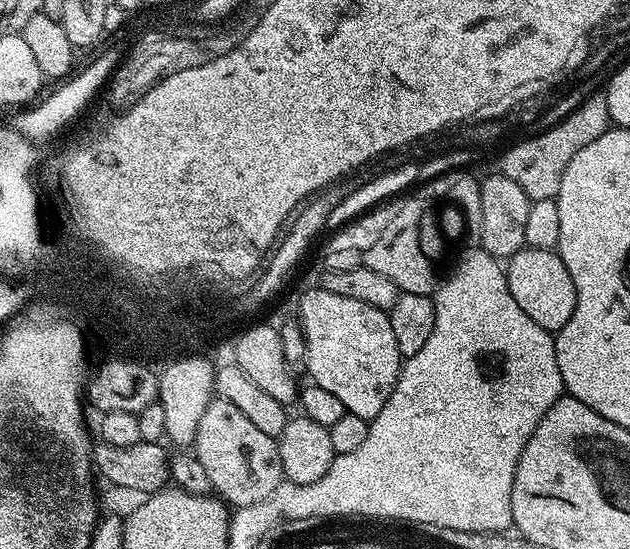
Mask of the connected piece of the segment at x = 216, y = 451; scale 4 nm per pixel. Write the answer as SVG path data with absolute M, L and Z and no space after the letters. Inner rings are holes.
M215 398L210 401L208 410L204 410L204 418L200 418L192 452L204 466L213 491L234 508L264 502L264 498L268 498L284 479L277 439L252 426L252 422L248 422L248 418L227 400Z

